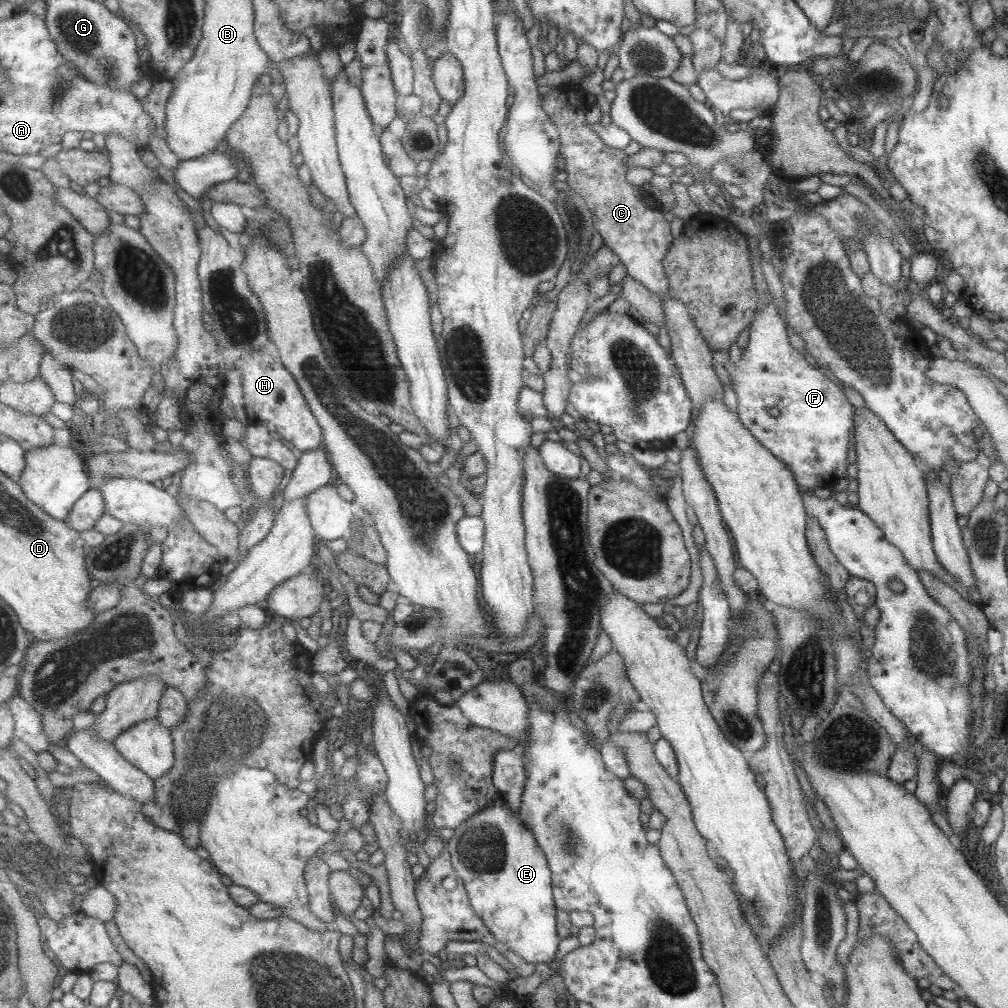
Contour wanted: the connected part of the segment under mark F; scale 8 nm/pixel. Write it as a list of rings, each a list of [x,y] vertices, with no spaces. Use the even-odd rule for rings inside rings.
[[[767,291],[765,296],[767,303],[761,309],[757,309],[752,319],[748,342],[740,358],[735,362],[727,360],[723,364],[731,379],[729,385],[735,393],[737,418],[763,448],[769,450],[789,468],[800,493],[811,493],[815,488],[832,489],[840,478],[846,476],[848,462],[845,458],[849,434],[853,428],[853,406],[847,402],[843,389],[836,380],[807,363],[802,353],[791,346],[786,335],[786,324],[777,311],[777,305],[773,303],[771,293]],[[771,407],[778,410],[777,416],[769,414]]]

